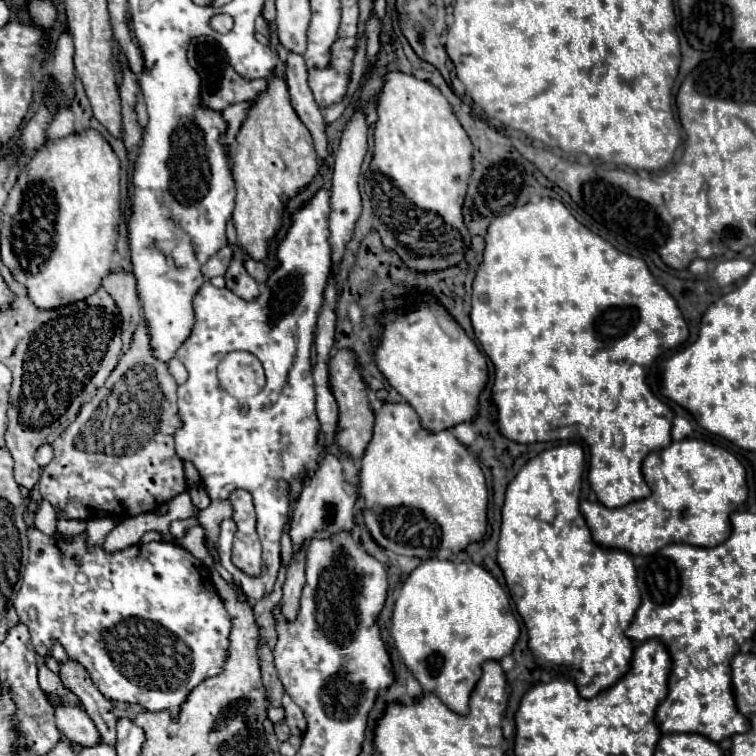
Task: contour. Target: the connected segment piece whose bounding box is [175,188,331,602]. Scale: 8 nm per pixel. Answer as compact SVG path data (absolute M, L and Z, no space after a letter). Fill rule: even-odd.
M323 188L313 196L313 200L307 206L303 206L301 210L293 214L293 226L277 250L279 268L271 272L257 300L247 302L235 296L227 288L215 288L209 280L199 288L199 292L193 298L193 308L195 308L195 318L197 318L195 328L175 354L189 372L187 382L179 386L177 390L179 418L183 422L183 426L175 434L177 455L183 461L193 463L197 468L211 500L227 499L229 492L235 488L245 488L245 490L251 490L253 494L253 502L257 510L257 534L259 534L261 550L263 550L261 554L263 572L259 576L249 576L249 574L243 574L243 570L239 570L231 562L231 546L233 546L233 536L235 536L233 520L221 522L221 534L219 534L219 560L233 574L233 580L241 584L241 588L245 590L247 598L251 598L251 602L261 600L277 578L277 570L281 564L279 540L281 540L283 524L291 510L289 506L291 480L295 480L303 472L311 476L325 452L325 448L319 444L321 432L319 432L319 420L315 416L315 386L313 386L309 356L311 356L311 344L315 338L317 314L323 304L323 288L327 284L327 276L331 270L329 198L331 198L331 190ZM233 350L253 352L261 360L263 368L269 370L269 382L257 396L251 396L249 400L233 398L219 386L219 380L215 378L215 366L221 362L223 354L229 354Z

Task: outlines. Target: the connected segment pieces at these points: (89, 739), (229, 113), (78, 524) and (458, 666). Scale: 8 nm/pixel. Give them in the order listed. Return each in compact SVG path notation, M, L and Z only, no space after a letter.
M49 694L45 696L55 708L55 724L63 738L71 740L75 746L81 746L81 748L101 744L101 734L83 706L65 704L65 710L61 710L61 700L51 698Z
M247 100L247 102L235 104L235 106L229 106L229 108L223 110L223 118L225 118L227 124L229 124L229 132L227 132L225 138L223 138L227 144L233 144L233 138L237 136L241 124L245 122L245 118L247 118L247 110L251 108L251 104L253 104L253 102Z
M61 518L57 522L57 530L59 530L59 534L63 534L63 538L73 538L73 536L85 532L85 522L83 520L65 520L65 518Z
M431 558L417 566L401 586L393 608L391 636L403 664L417 678L423 692L435 694L449 710L467 714L471 692L483 674L483 664L487 660L501 660L513 652L519 638L519 622L511 612L509 596L483 566Z

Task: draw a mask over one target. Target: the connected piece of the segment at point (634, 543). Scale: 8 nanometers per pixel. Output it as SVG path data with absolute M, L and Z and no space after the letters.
M685 438L669 444L663 450L651 452L643 460L643 476L651 488L651 496L631 502L621 508L603 508L599 502L581 502L581 512L591 528L593 540L607 548L621 548L633 556L647 556L671 542L685 542L693 546L719 546L731 536L729 514L747 500L747 472L745 466L725 448L705 440Z

